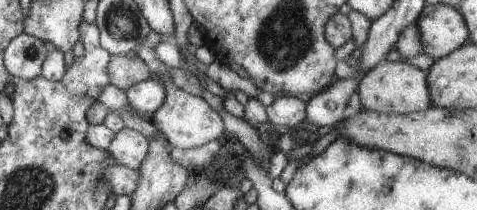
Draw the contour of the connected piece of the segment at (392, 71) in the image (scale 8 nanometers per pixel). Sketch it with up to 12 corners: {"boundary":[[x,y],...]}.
{"boundary":[[384,60],[357,92],[362,109],[400,115],[432,106],[426,70]]}

